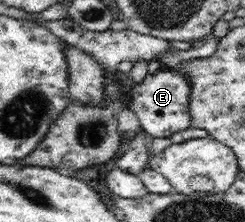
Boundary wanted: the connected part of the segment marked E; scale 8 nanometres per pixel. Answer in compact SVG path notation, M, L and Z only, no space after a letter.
M158 71L154 75L148 73L130 89L128 97L128 109L136 113L142 130L154 138L169 138L191 127L191 85L182 71Z

